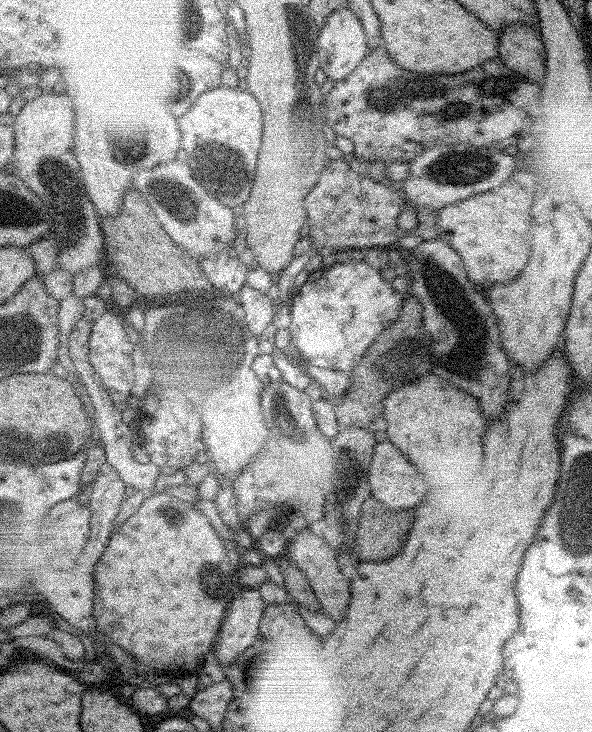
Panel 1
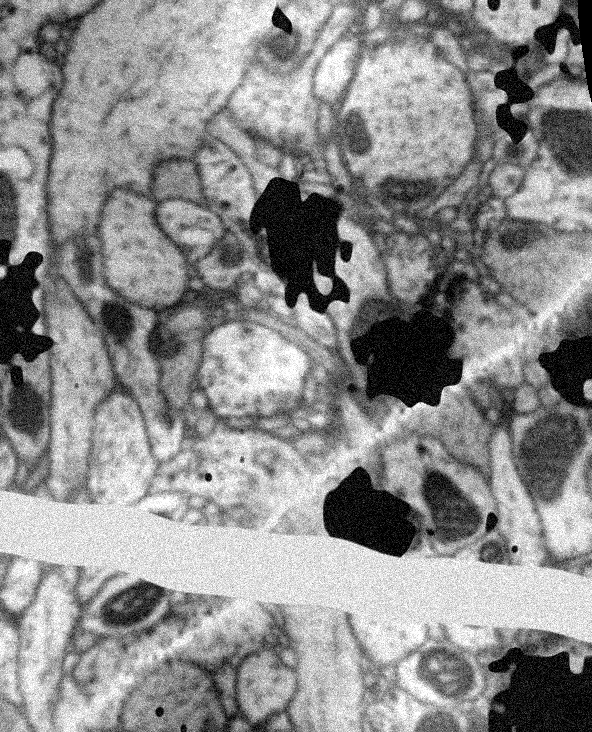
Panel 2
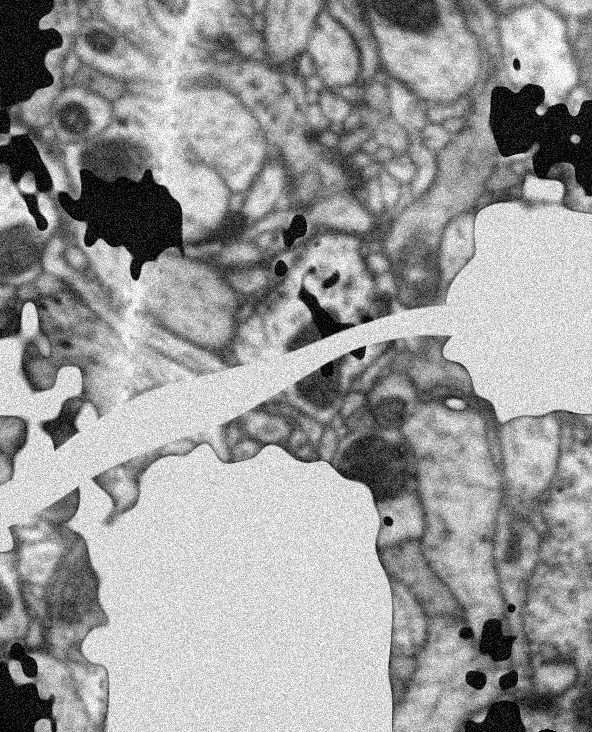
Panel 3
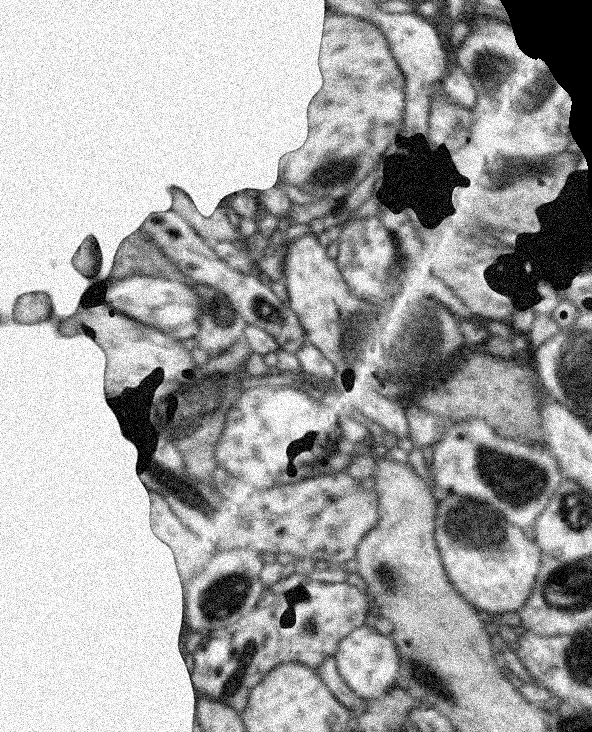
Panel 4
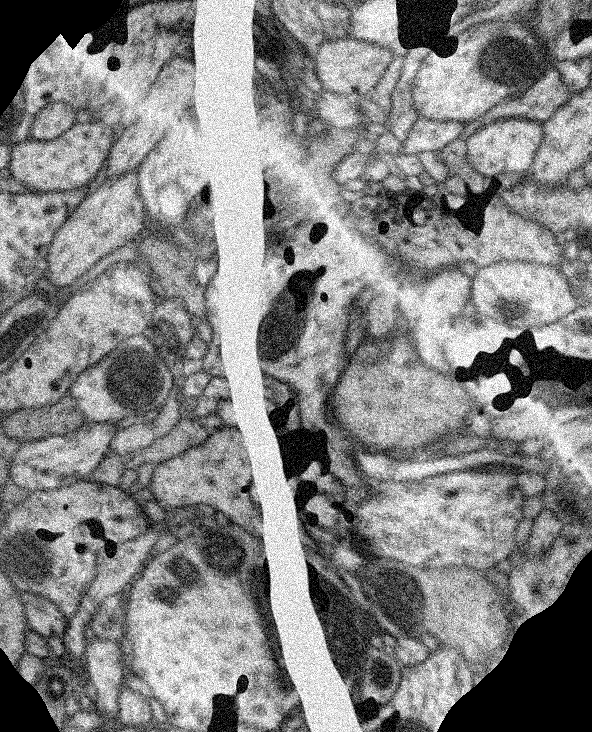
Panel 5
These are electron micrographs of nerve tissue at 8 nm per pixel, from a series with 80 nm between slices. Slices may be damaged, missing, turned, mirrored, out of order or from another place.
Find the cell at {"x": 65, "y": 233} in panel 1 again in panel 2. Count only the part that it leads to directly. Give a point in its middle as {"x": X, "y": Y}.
{"x": 549, "y": 451}

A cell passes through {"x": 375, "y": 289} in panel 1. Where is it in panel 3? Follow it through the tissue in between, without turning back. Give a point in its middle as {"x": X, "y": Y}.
{"x": 308, "y": 333}

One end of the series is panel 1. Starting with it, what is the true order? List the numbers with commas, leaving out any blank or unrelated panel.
1, 4, 2, 5, 3

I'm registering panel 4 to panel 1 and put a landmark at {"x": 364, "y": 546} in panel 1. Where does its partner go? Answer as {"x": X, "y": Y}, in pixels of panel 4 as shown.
{"x": 152, "y": 238}

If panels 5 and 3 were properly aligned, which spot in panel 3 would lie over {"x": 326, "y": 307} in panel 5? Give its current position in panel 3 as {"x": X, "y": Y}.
{"x": 296, "y": 312}

